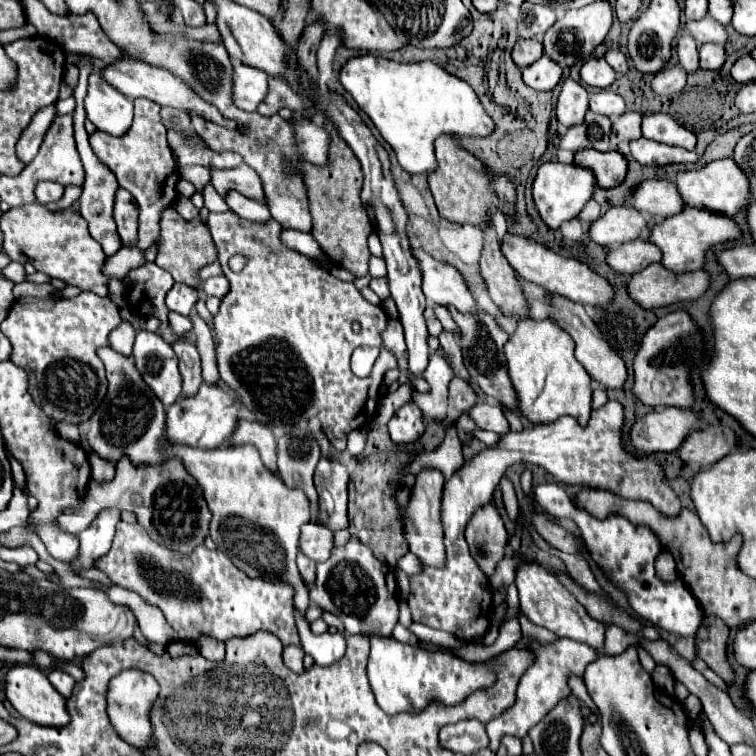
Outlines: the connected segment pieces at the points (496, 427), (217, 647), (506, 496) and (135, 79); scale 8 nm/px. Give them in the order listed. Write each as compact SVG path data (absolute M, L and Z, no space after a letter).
M491 401L477 403L469 413L475 419L479 429L487 429L487 431L495 431L495 433L509 433L507 417L497 403L491 403Z
M201 636L197 640L197 646L199 649L200 644L200 653L206 659L212 661L222 661L225 656L225 644L223 642L218 642L215 644L216 639L209 636Z
M503 479L501 489L503 489L503 503L505 503L505 509L507 509L507 517L509 517L511 523L515 523L515 519L519 515L519 503L517 503L517 497L515 497L511 481Z
M121 57L121 61L117 61L117 65L107 65L101 69L101 77L105 77L105 81L109 81L109 85L113 85L117 91L121 91L123 95L135 99L135 97L145 97L151 99L159 105L169 105L169 107L177 107L183 109L187 113L199 113L201 117L205 117L207 121L213 121L217 125L225 125L229 129L235 129L237 123L235 121L227 121L225 117L221 117L221 113L217 111L217 107L213 107L211 103L205 103L197 93L193 93L179 77L175 77L173 73L169 73L167 69L161 67L153 67L147 65L143 61L131 59L131 57Z

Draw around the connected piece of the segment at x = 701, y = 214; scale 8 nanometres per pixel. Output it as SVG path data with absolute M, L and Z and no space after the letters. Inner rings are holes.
M687 207L681 213L667 217L661 225L655 225L649 233L649 239L657 247L661 247L661 251L663 251L661 263L669 271L685 273L685 271L701 269L705 265L705 255L711 247L741 239L741 229L733 219L729 219L725 215L717 215L713 211L705 211L705 209L697 209L697 207Z

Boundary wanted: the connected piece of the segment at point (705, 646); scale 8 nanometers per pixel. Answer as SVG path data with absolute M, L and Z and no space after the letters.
M705 617L703 627L699 627L697 635L697 657L701 657L727 685L735 681L735 669L727 659L727 641L729 627L717 617Z

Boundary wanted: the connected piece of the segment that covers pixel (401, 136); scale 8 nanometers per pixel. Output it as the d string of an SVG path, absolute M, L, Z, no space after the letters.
M361 55L343 65L339 79L393 147L399 165L407 173L433 173L437 169L433 143L443 133L453 137L489 137L495 131L495 121L485 113L473 87L431 59L397 63L393 59Z

